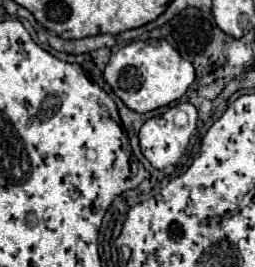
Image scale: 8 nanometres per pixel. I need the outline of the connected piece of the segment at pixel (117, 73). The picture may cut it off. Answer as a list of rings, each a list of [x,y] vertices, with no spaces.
[[[137,41],[113,53],[103,75],[105,81],[111,85],[113,93],[129,109],[137,113],[147,113],[183,97],[195,79],[195,69],[193,63],[183,59],[167,41]]]

